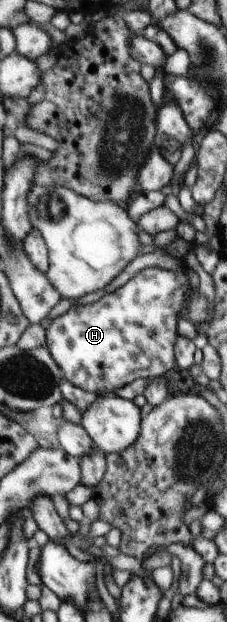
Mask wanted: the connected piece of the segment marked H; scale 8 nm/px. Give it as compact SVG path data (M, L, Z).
M182 265L181 268L172 270L165 270L157 266L142 268L131 279L126 281L121 287L116 288L110 294L104 294L97 301L89 304L78 304L70 307L70 309L51 320L50 326L47 331L47 346L50 349L51 354L54 356L56 363L62 368L65 379L70 381L74 386L80 387L84 391L89 391L95 394L101 393L114 393L115 390L122 388L126 384L132 383L138 378L158 378L161 377L172 369L172 366L176 363L174 358L174 347L176 339L176 323L178 323L178 311L182 309L182 303L184 303L184 295L188 293L188 279L186 279L186 267Z

